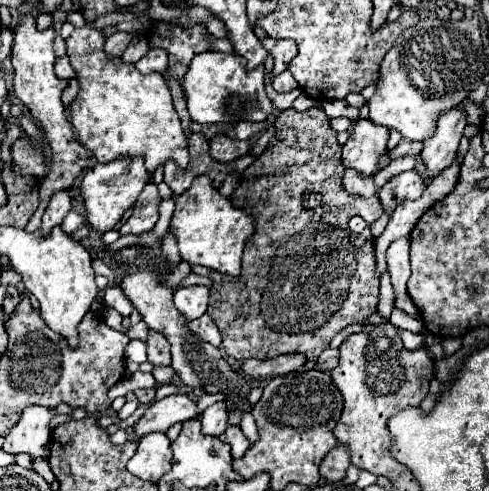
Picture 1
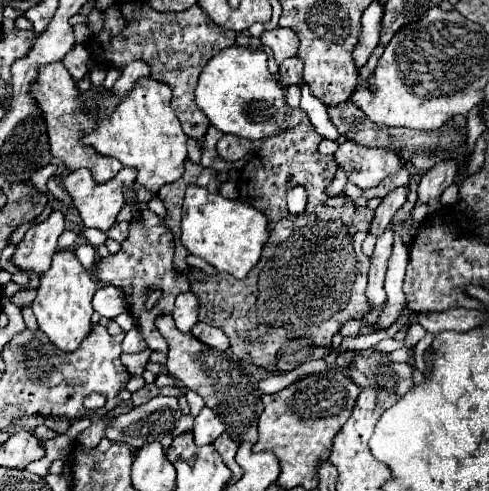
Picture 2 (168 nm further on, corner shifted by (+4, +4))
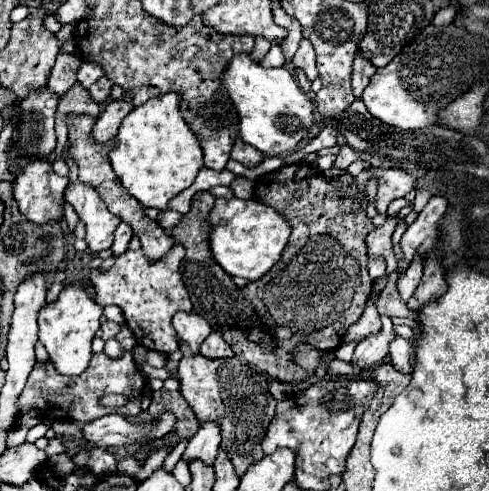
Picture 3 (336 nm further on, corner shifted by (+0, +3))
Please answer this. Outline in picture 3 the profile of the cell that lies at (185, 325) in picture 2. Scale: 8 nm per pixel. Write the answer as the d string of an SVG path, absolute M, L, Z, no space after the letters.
M178 312L172 318L172 324L178 332L178 338L188 344L192 352L198 352L204 338L212 332L210 324L196 312Z

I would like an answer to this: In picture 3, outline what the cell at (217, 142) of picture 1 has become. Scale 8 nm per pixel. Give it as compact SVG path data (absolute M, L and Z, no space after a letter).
M236 140L236 142L234 142L234 146L232 146L232 152L230 152L230 158L232 158L232 160L242 162L242 164L244 164L244 166L248 166L248 168L252 168L252 166L256 166L256 164L260 164L260 162L262 162L264 154L262 154L262 152L258 152L258 150L254 150L252 146L244 144L242 140Z

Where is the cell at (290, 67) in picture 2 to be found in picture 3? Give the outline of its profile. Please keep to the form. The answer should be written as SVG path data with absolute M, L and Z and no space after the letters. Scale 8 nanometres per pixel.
M306 40L300 42L300 48L298 48L296 56L292 58L292 64L296 66L296 70L302 70L308 80L316 80L316 78L318 78L314 48L312 48L310 42L306 42Z

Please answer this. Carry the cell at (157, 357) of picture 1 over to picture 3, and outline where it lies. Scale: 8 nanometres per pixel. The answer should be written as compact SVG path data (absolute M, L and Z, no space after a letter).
M132 236L128 250L116 258L116 264L110 270L102 272L94 268L90 272L90 280L94 284L94 300L100 306L118 304L126 316L128 328L134 332L136 342L146 350L156 350L162 354L178 350L172 316L178 310L192 310L192 302L186 288L182 286L178 272L184 254L186 250L180 246L180 242L174 242L172 250L154 262L142 252L138 236Z

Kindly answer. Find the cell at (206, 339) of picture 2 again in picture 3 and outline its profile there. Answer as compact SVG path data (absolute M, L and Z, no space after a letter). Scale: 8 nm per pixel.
M212 332L200 346L200 354L206 358L226 358L226 356L234 356L230 344L222 338L222 334Z

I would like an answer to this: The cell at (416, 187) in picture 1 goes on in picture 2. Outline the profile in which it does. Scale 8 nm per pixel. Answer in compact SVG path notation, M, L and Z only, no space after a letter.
M398 187L388 197L382 199L382 203L376 209L376 215L374 215L372 223L370 223L370 229L368 229L372 235L380 237L384 233L384 229L390 225L394 213L406 203L406 195L408 195L408 187Z

